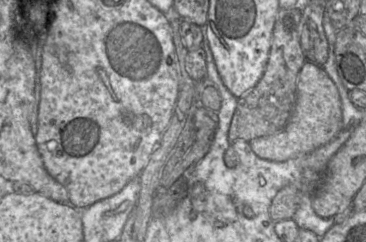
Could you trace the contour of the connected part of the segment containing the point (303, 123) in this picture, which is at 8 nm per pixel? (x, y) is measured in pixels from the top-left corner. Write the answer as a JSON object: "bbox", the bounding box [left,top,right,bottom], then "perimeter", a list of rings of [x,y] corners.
{"bbox":[251,61,342,162],"perimeter":[[[306,61],[297,79],[296,101],[287,124],[278,132],[251,140],[252,151],[261,159],[283,162],[297,158],[330,142],[342,127],[338,90],[322,66]]]}

